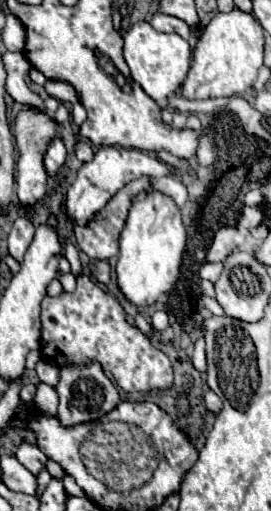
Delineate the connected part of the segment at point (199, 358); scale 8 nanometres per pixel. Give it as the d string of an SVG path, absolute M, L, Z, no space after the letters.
M197 340L194 344L193 355L191 357L193 366L203 374L207 370L207 359L205 351L205 340Z

